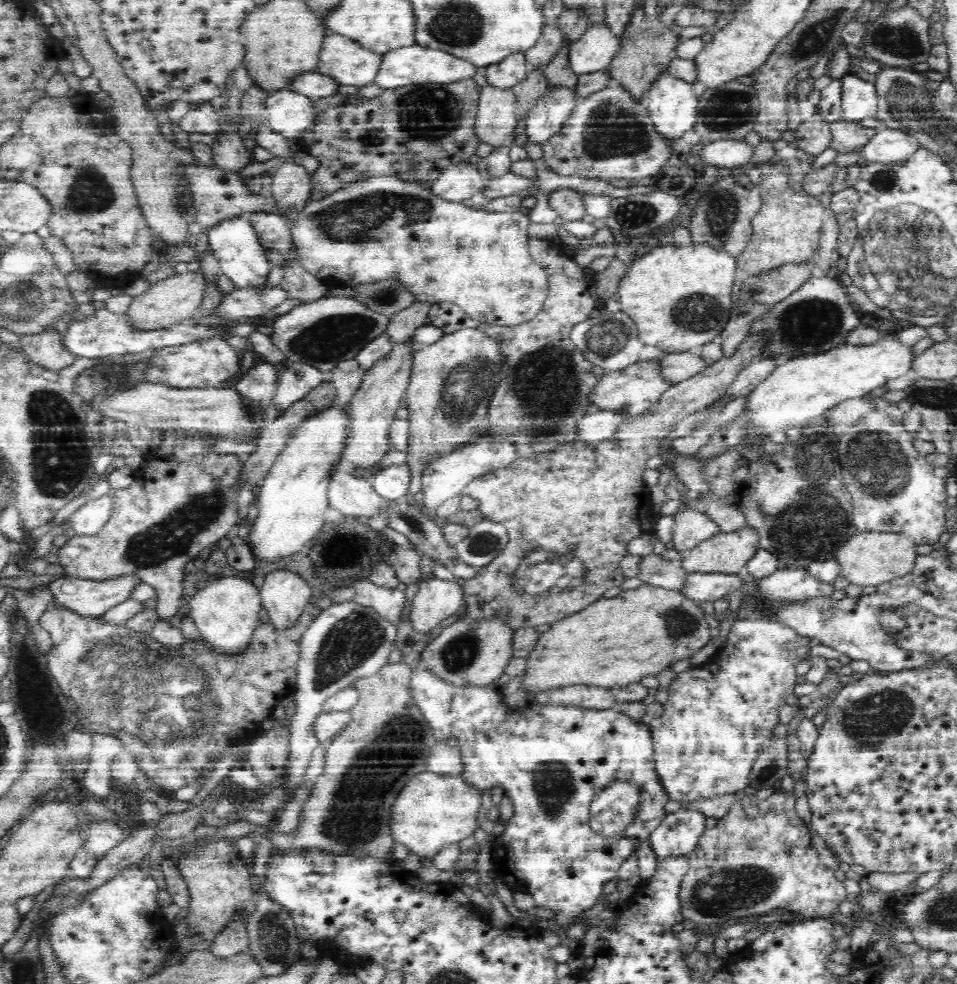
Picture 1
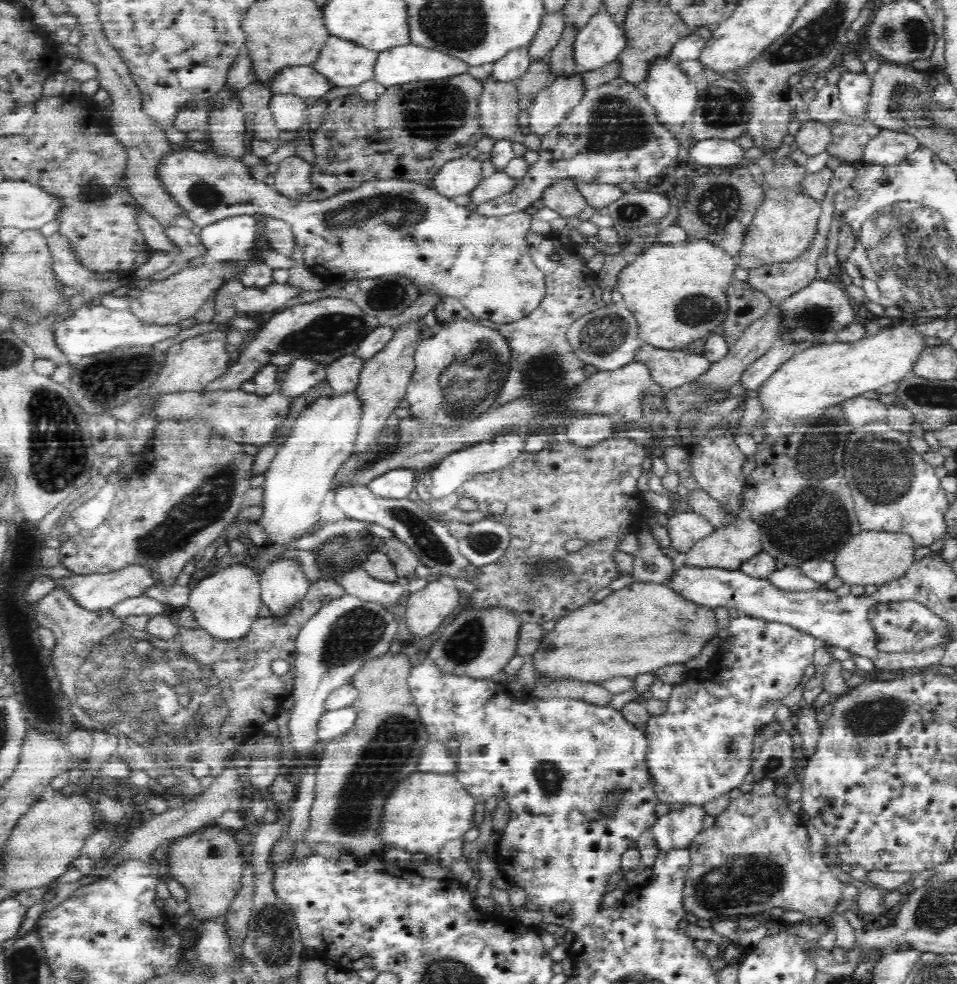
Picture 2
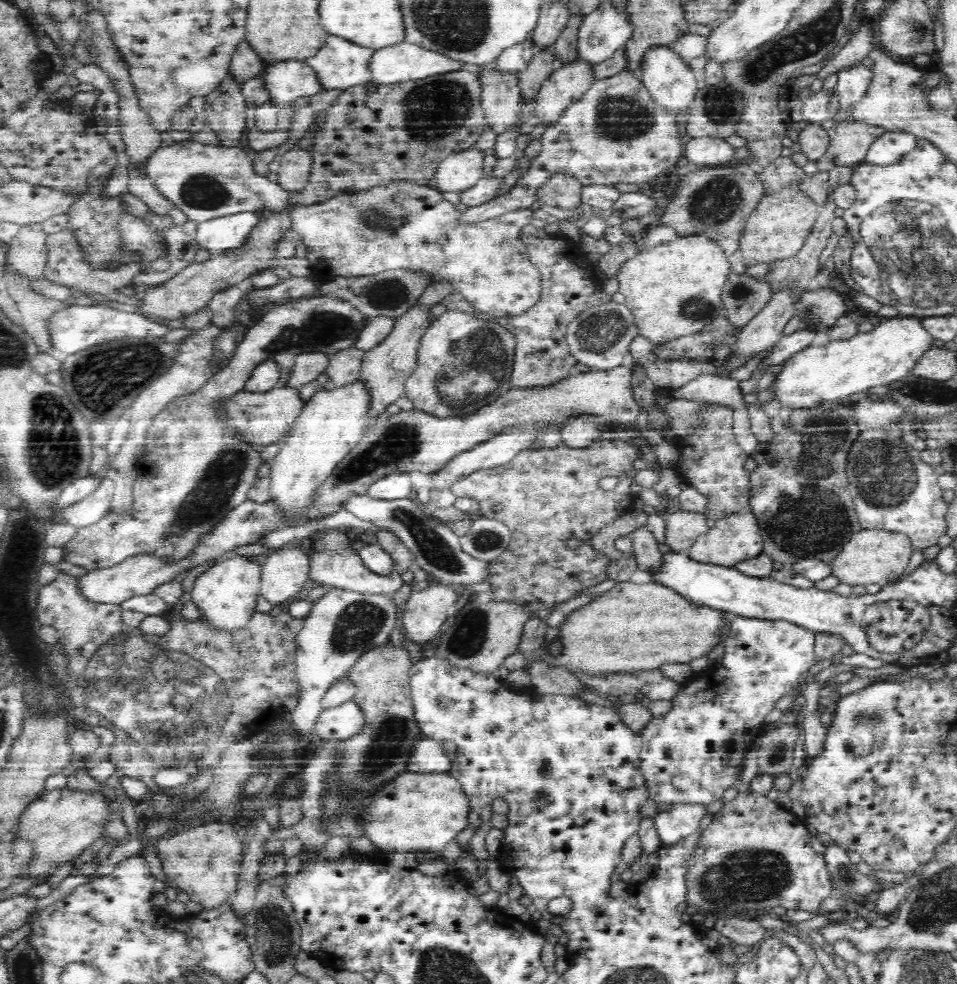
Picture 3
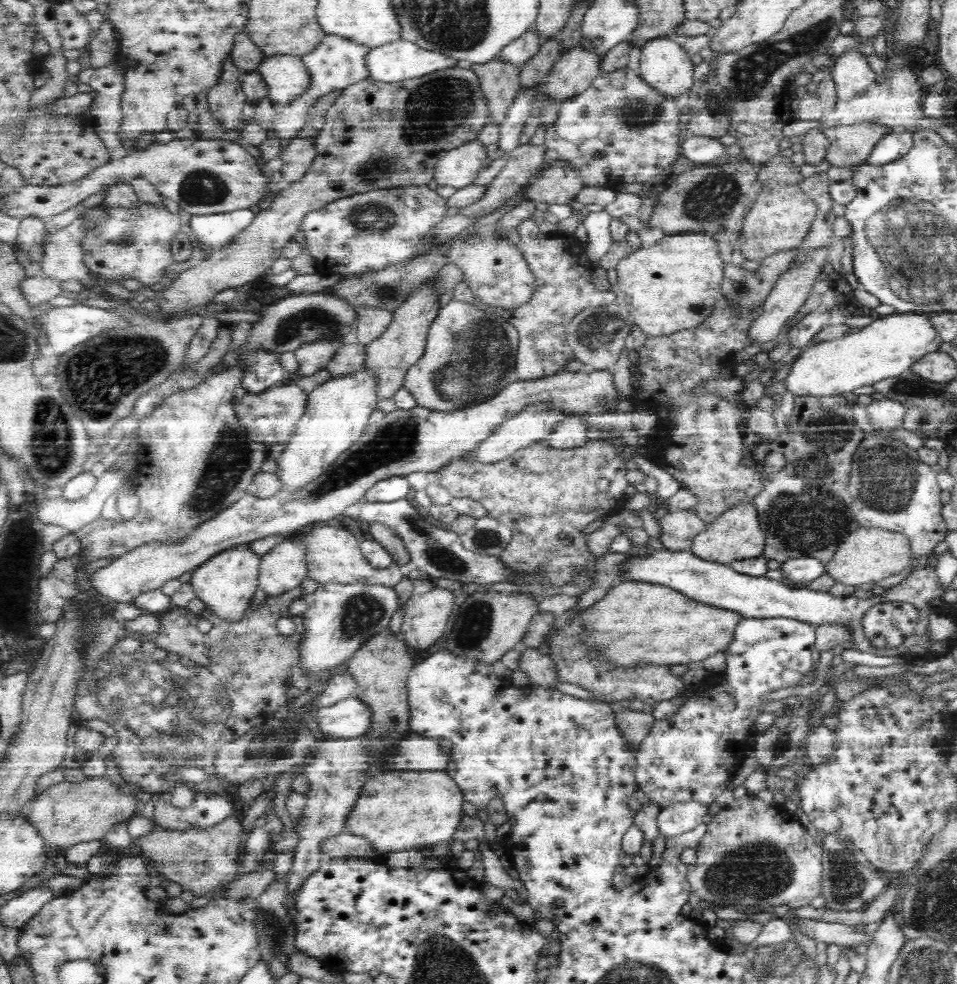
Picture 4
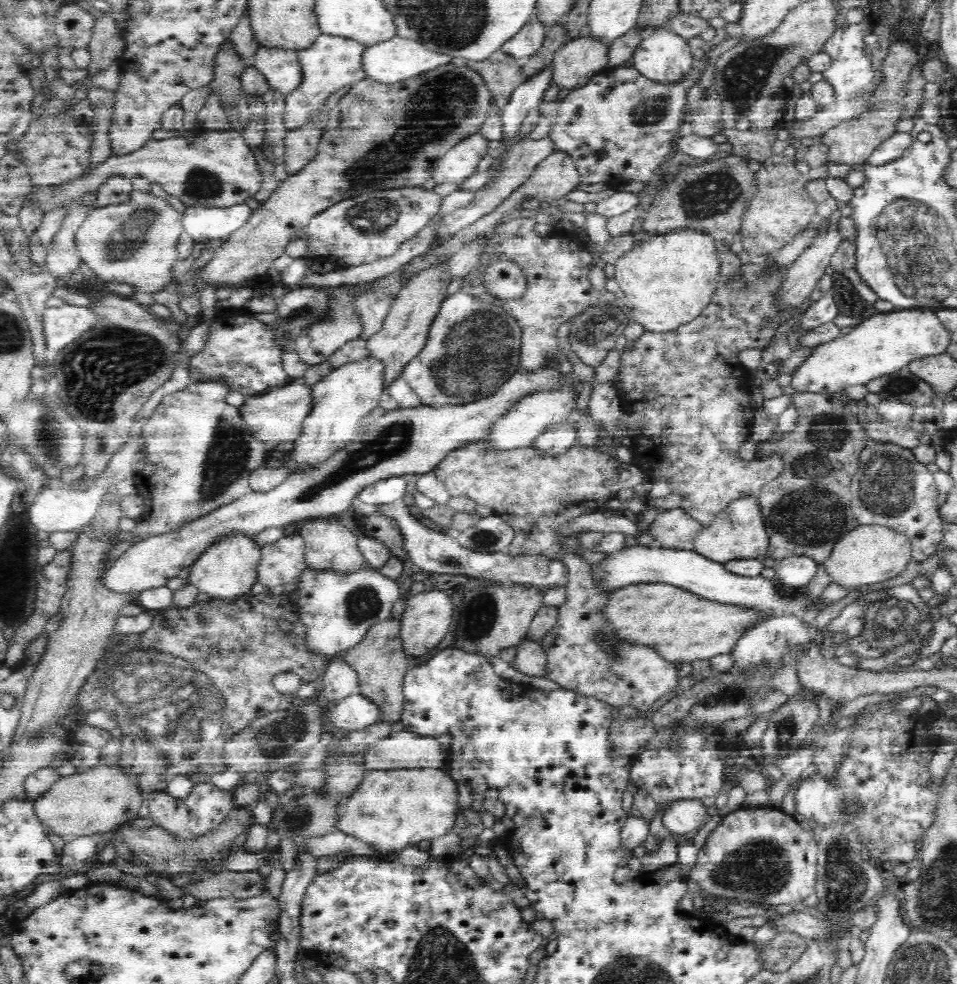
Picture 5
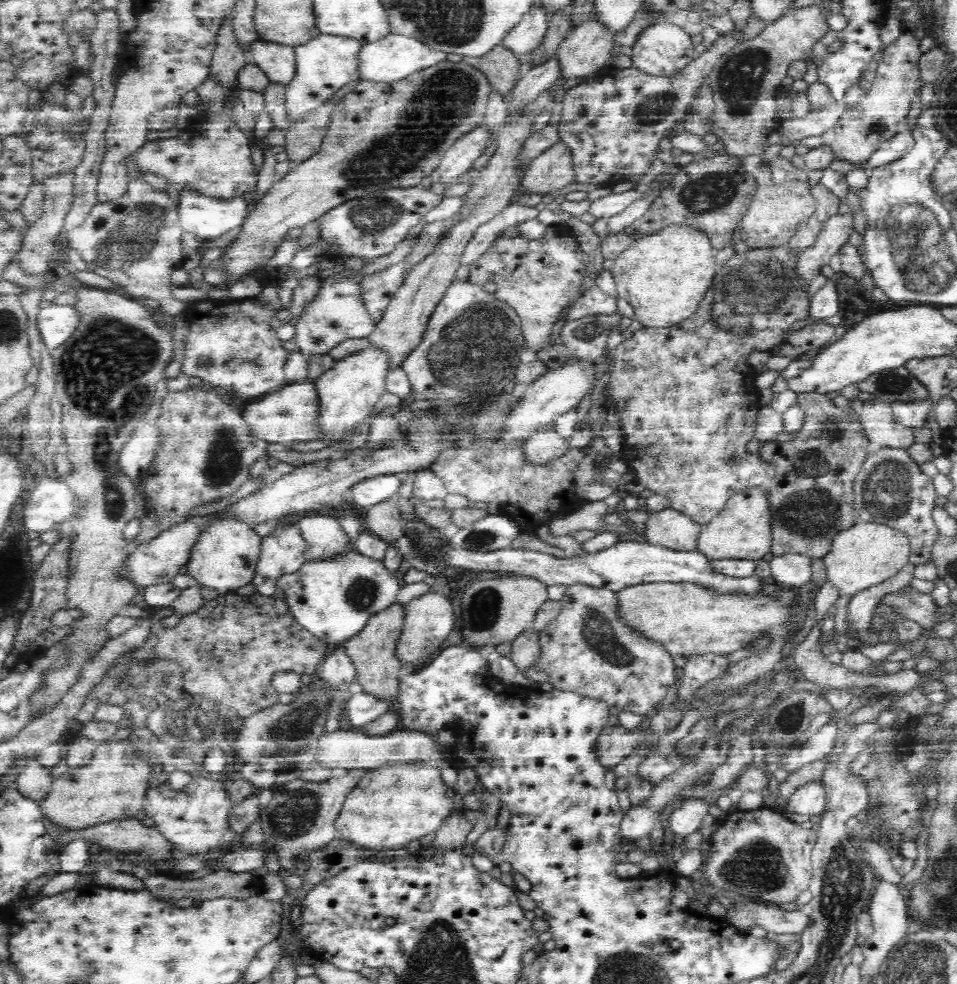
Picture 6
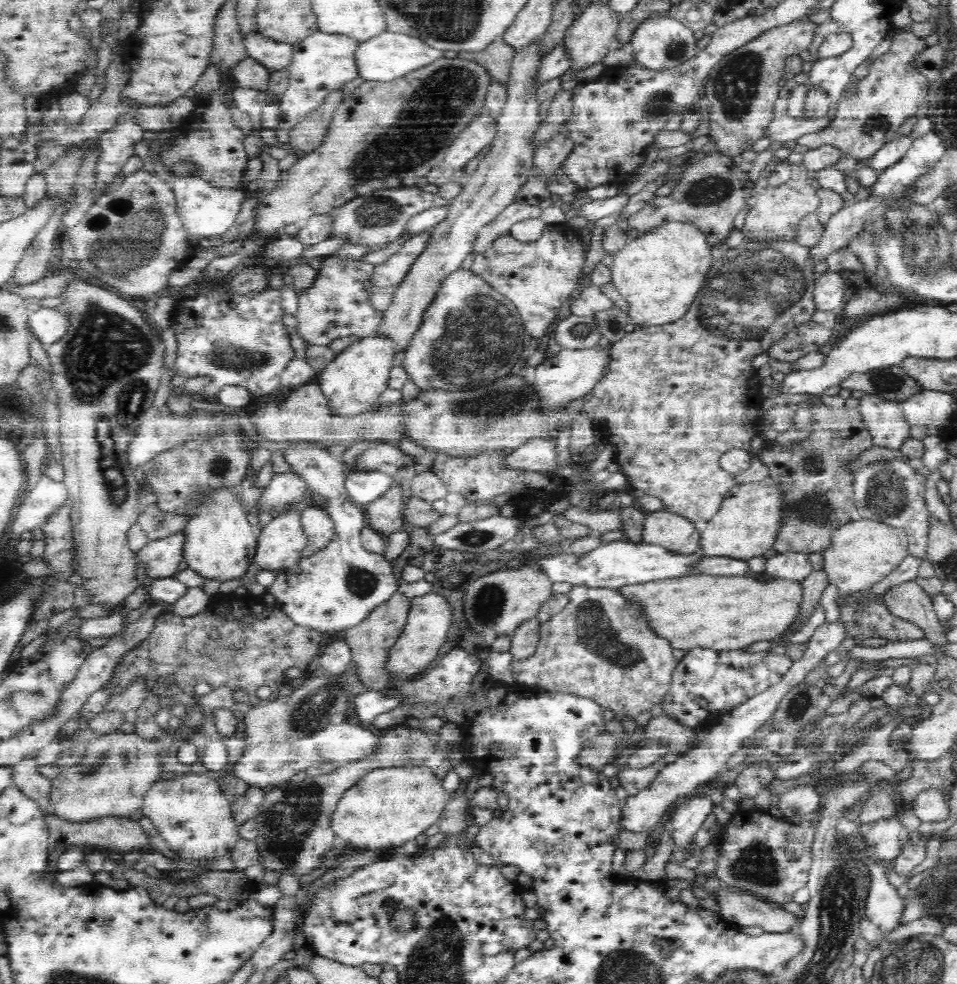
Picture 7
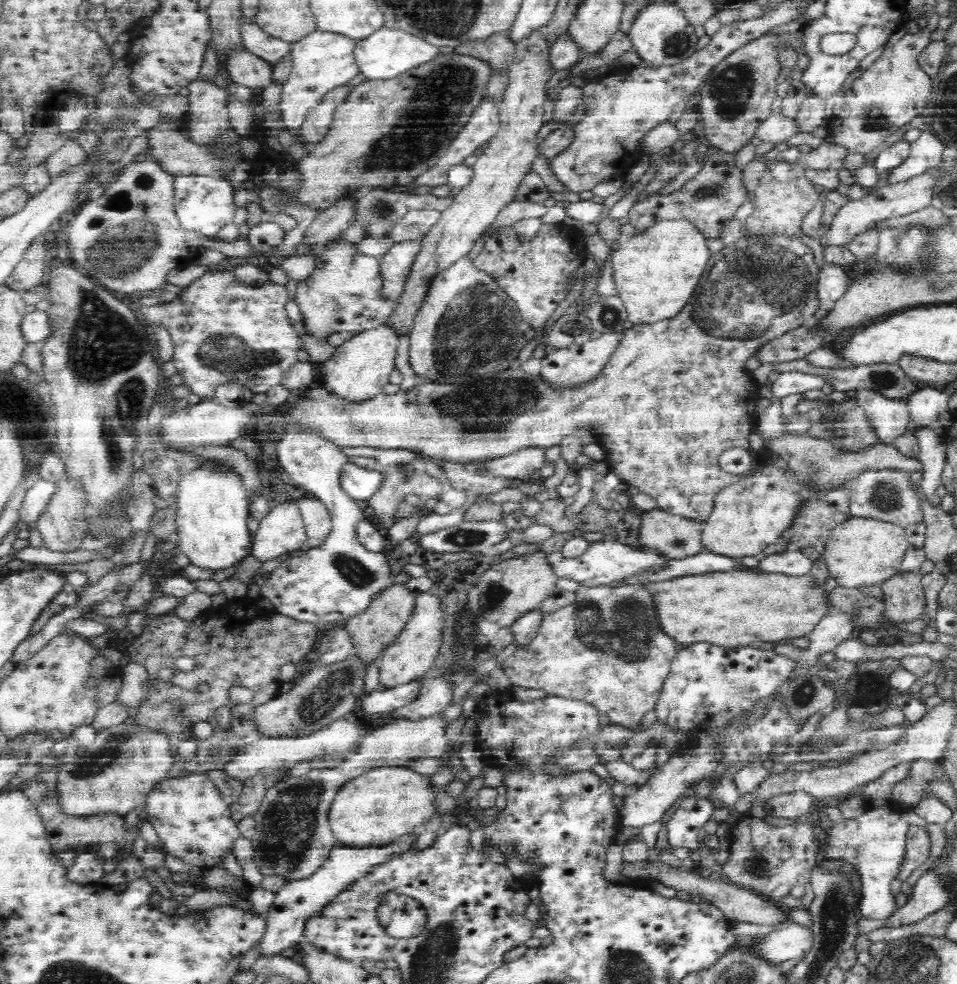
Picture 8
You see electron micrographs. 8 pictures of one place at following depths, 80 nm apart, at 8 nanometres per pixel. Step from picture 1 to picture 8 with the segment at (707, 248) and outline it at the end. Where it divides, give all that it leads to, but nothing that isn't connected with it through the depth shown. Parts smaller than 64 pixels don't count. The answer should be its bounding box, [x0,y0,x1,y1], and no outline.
[610,220,709,325]

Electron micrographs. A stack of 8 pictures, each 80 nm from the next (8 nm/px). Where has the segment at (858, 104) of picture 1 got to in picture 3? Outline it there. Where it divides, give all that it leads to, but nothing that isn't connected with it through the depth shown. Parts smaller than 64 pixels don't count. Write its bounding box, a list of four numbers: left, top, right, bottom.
[836,59,873,106]

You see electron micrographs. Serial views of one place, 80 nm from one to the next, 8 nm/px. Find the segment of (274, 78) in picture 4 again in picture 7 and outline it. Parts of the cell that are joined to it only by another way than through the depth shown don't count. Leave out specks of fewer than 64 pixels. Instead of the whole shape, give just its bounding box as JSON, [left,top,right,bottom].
[243,31,293,73]

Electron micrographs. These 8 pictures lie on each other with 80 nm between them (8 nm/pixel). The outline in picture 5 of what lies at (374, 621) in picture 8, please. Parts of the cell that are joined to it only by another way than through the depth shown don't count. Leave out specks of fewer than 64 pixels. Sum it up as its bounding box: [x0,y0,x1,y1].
[344,613,411,729]

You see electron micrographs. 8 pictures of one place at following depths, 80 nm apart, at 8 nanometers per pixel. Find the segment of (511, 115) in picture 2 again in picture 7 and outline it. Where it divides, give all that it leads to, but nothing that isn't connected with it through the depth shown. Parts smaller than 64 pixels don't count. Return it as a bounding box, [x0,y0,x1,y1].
[458,37,516,83]

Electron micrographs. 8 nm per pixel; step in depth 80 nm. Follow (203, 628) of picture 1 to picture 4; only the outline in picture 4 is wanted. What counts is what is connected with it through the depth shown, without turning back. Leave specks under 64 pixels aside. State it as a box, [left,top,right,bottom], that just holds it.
[190,542,260,621]

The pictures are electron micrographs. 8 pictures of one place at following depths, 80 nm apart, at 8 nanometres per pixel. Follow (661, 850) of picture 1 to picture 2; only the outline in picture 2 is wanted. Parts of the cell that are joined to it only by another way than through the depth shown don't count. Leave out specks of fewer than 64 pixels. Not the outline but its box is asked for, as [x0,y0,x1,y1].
[642,614,819,850]

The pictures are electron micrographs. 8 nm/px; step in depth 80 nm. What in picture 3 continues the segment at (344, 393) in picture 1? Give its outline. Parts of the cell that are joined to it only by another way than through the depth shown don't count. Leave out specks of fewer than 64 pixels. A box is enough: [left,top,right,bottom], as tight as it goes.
[325,344,366,384]

